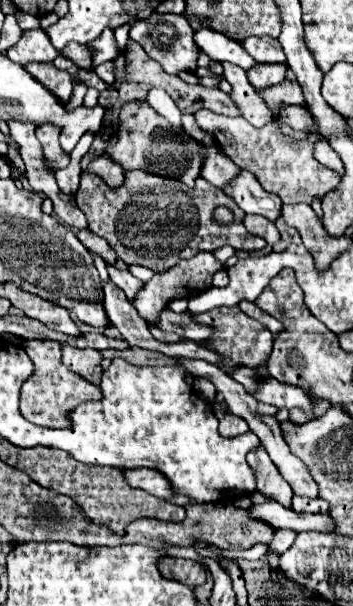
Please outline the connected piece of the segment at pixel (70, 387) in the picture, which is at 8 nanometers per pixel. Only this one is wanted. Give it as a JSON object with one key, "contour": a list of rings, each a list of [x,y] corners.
{"contour":[[[27,340],[25,352],[33,362],[33,374],[21,388],[21,414],[39,426],[53,426],[65,428],[69,424],[68,412],[83,402],[99,400],[101,390],[99,386],[81,380],[81,376],[67,370],[61,362],[61,344],[51,340]]]}

